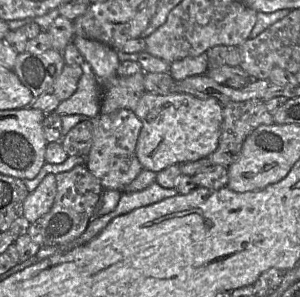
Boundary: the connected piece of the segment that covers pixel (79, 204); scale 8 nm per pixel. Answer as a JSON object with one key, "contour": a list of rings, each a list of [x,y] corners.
{"contour":[[[86,164],[77,165],[69,171],[58,173],[55,178],[57,193],[52,208],[43,217],[26,225],[27,229],[24,232],[41,247],[67,248],[71,242],[85,232],[90,221],[97,215],[103,188],[88,170]]]}

